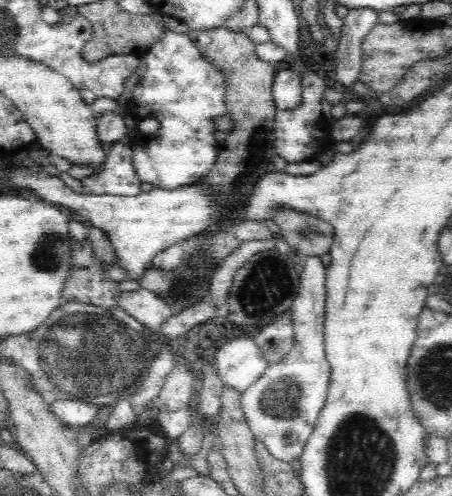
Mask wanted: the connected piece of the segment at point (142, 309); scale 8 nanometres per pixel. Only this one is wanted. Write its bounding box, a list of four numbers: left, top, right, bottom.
[117,287,173,331]

